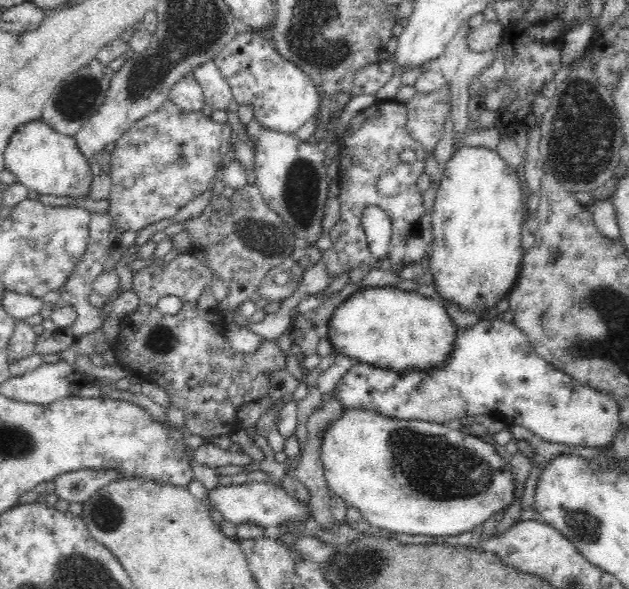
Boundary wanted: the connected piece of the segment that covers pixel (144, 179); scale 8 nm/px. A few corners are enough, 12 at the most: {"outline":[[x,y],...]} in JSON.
{"outline":[[169,99],[111,152],[108,214],[170,219],[217,181],[230,122]]}

